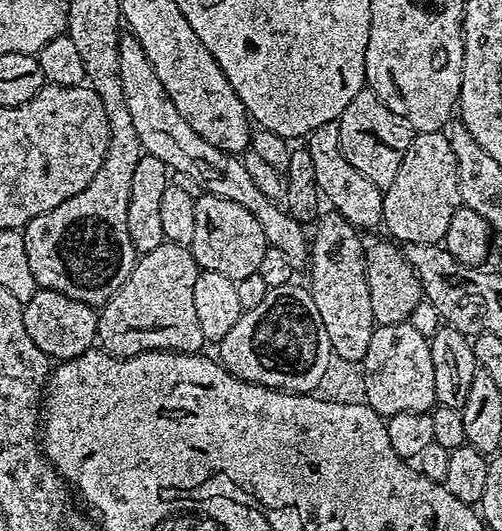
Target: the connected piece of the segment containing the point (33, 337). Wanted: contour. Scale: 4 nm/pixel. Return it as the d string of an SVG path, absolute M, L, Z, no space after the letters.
M37 289L34 297L24 304L24 320L30 341L34 341L34 345L38 345L38 349L42 349L42 353L46 353L52 361L73 359L93 350L98 339L96 330L100 316L97 308L74 301L74 297L66 297L66 293Z

